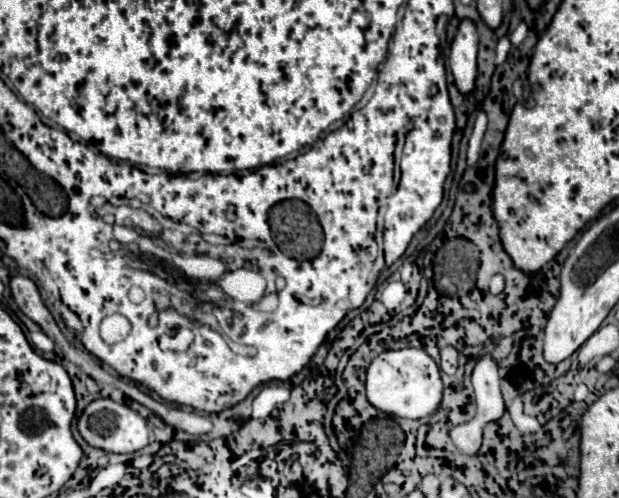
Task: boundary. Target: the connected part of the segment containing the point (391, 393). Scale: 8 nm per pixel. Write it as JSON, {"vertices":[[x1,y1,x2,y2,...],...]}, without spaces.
{"vertices":[[396,349,376,355,366,371,366,397,368,401,396,417,404,419,422,419,432,415,442,401,442,379,438,363,424,349]]}

